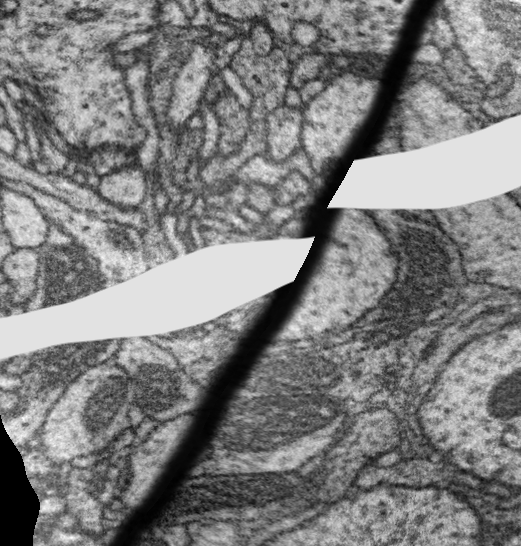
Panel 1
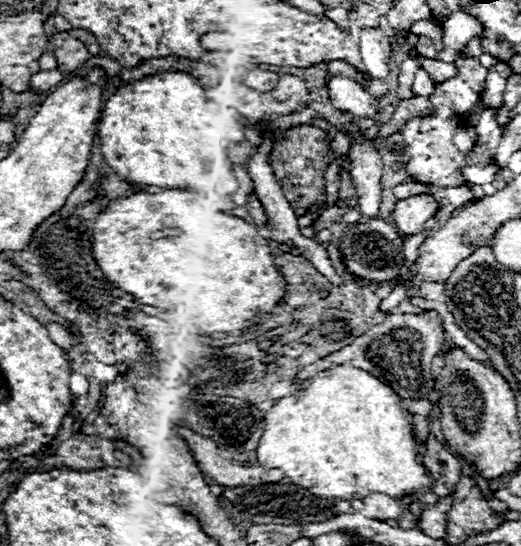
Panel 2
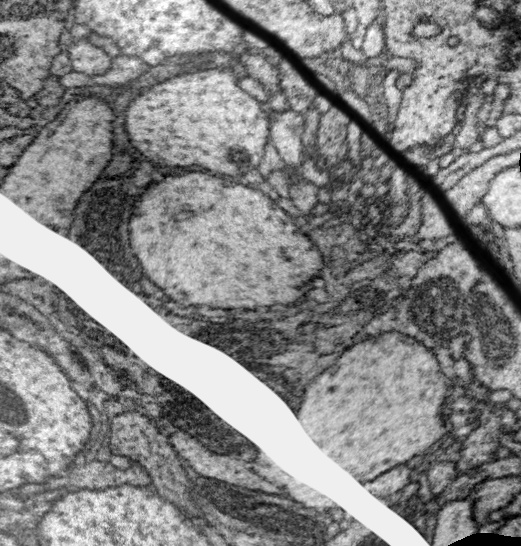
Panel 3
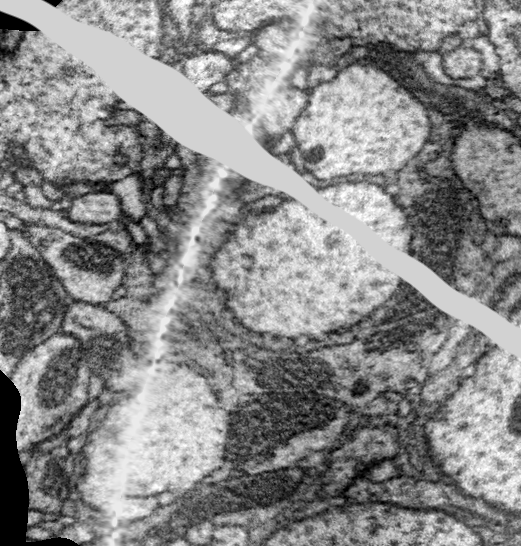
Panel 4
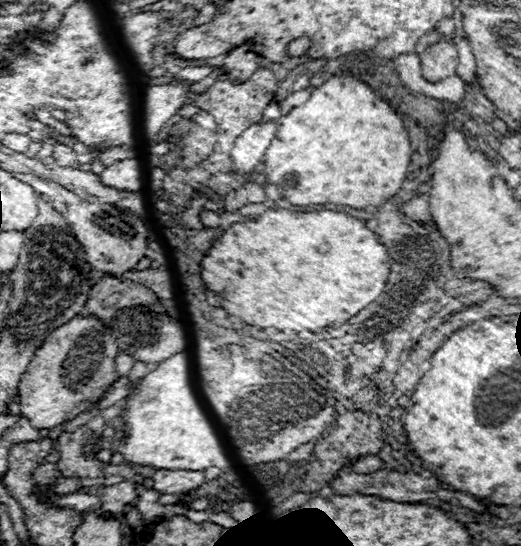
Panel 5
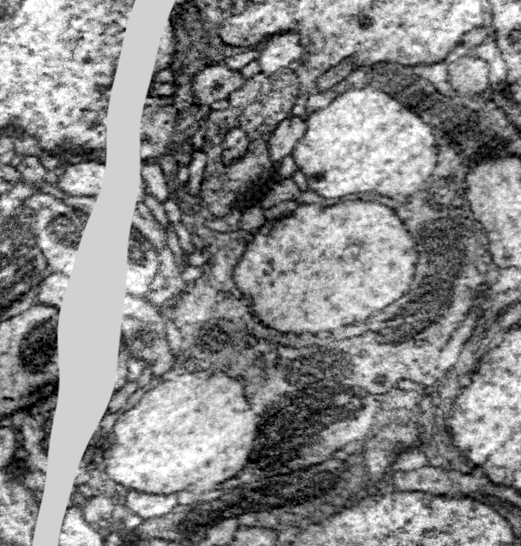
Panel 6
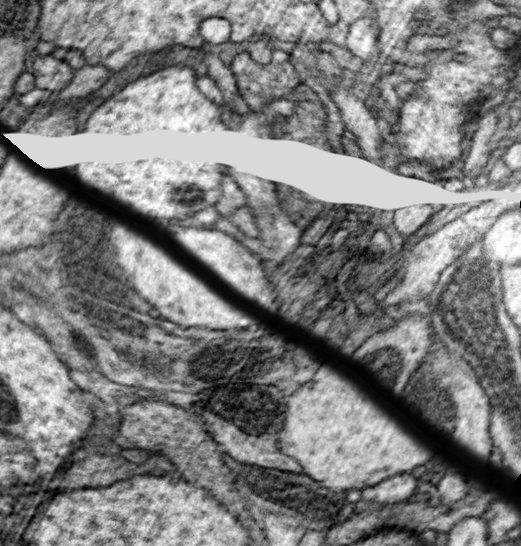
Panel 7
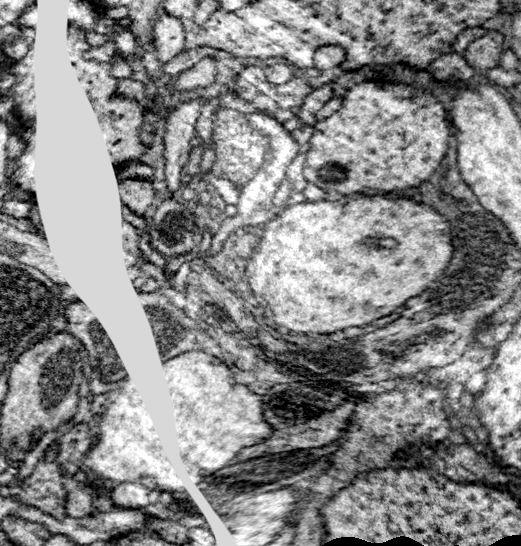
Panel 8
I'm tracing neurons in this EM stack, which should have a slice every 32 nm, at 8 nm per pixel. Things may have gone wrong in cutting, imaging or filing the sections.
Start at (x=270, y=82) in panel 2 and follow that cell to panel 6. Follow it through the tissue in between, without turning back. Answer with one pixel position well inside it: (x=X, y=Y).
(x=283, y=50)

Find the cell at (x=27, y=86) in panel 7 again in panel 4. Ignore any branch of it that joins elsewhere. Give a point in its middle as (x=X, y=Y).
(x=490, y=62)

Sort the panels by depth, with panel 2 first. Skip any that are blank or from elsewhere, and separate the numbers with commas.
2, 8, 7, 3, 1, 5, 4, 6

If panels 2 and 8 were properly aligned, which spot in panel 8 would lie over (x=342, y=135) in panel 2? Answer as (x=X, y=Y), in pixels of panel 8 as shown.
(x=199, y=115)

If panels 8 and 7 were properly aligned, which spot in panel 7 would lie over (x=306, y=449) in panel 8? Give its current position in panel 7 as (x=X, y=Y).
(x=251, y=466)

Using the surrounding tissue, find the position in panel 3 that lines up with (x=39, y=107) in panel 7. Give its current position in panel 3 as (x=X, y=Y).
(x=77, y=89)

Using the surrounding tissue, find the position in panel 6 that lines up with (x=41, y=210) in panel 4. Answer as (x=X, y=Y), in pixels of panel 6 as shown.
(x=35, y=177)

